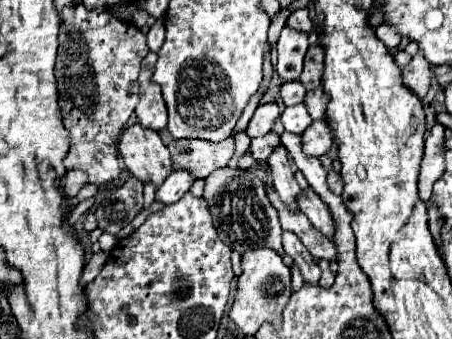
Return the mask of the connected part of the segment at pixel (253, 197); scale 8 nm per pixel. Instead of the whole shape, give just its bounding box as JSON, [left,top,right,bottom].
[203,169,293,265]

